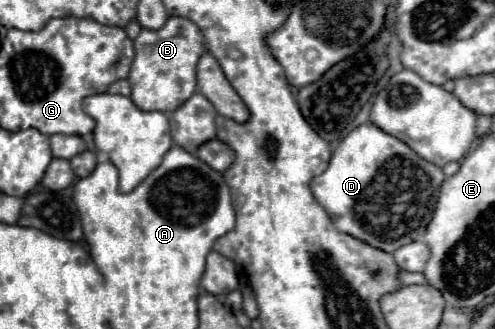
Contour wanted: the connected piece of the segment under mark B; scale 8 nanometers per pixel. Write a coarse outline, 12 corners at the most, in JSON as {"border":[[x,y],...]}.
{"border":[[172,16],[134,40],[140,110],[172,112],[196,92],[198,26]]}

